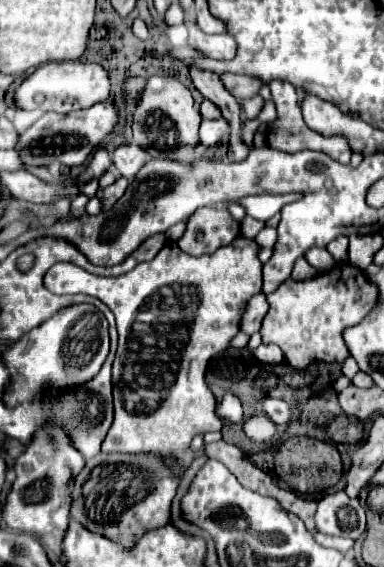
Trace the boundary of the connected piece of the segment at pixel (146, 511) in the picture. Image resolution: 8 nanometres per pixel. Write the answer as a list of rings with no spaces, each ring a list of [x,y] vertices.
[[[100,455],[100,461],[86,461],[82,475],[72,485],[72,519],[88,531],[114,539],[130,551],[146,531],[164,527],[170,519],[170,503],[180,477],[174,479],[170,469],[156,455]]]

